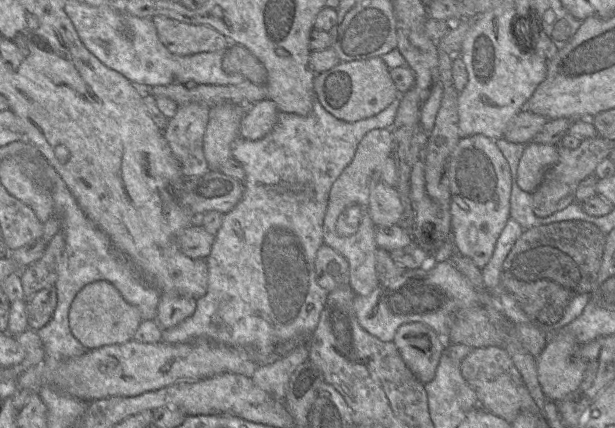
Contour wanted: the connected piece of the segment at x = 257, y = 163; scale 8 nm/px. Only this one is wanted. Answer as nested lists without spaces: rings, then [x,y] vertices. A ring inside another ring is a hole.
[[[314,93],[313,108],[307,116],[279,112],[273,129],[263,138],[250,141],[238,137],[235,140],[232,145],[231,158],[239,162],[245,171],[243,196],[230,212],[224,214],[222,225],[215,234],[210,254],[205,260],[208,267],[208,287],[206,294],[196,299],[195,311],[190,317],[172,328],[162,329],[162,343],[185,343],[198,339],[209,339],[219,344],[251,349],[260,358],[268,358],[273,348],[282,341],[293,338],[311,338],[319,322],[320,314],[325,306],[328,295],[328,292],[320,287],[316,281],[315,259],[318,249],[323,244],[323,219],[327,209],[331,186],[342,171],[350,164],[360,141],[369,131],[390,129],[395,120],[399,103],[400,99],[397,98],[385,110],[375,116],[356,122],[346,122],[335,118],[327,112],[316,99]]]

